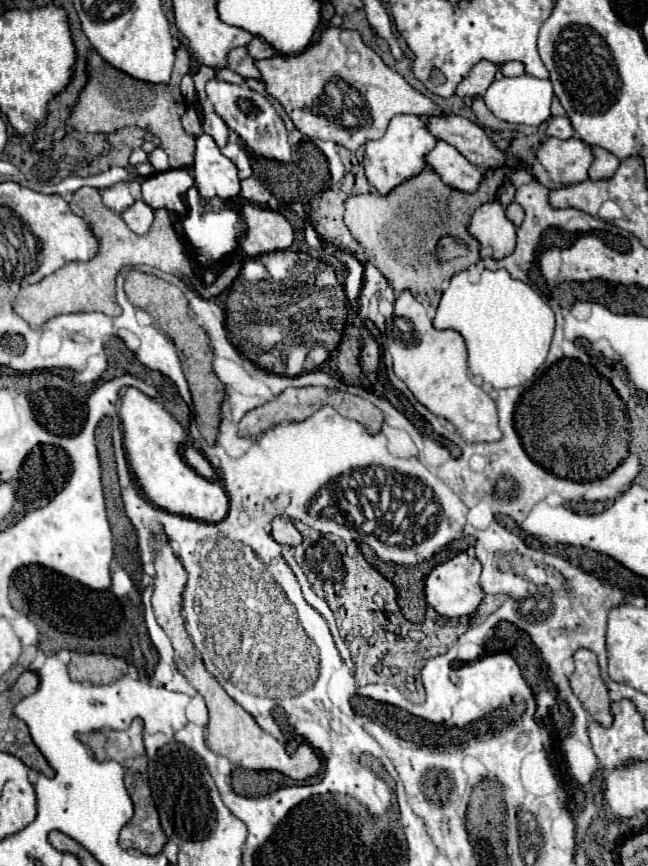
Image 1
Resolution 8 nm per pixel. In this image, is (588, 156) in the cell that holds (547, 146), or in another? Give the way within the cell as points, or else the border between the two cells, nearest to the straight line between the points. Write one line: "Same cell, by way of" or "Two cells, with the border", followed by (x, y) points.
Same cell, by way of (550, 149)

